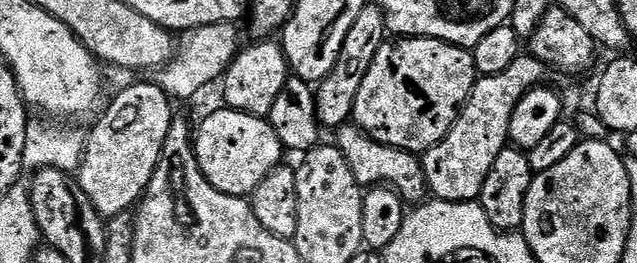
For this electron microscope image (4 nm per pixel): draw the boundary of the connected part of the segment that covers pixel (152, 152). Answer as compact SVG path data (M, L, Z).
M143 81L140 85L132 83L120 88L118 92L119 94L112 99L111 106L109 101L102 110L103 118L92 127L91 134L86 134L83 161L77 170L78 183L85 195L89 195L89 203L93 203L93 207L105 219L121 215L127 210L134 210L138 206L153 179L155 168L159 166L161 151L165 147L165 139L169 135L169 127L173 120L173 101L167 96L166 88L162 84L150 85L149 82Z

